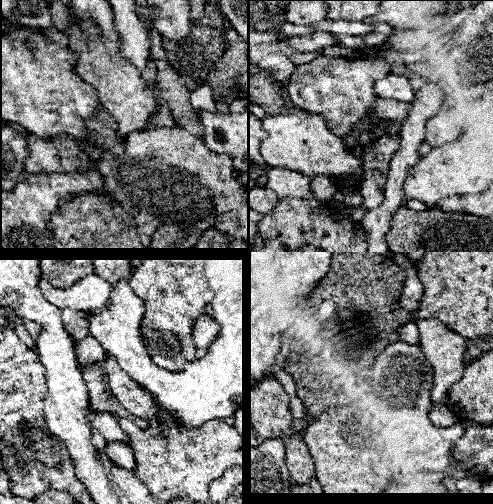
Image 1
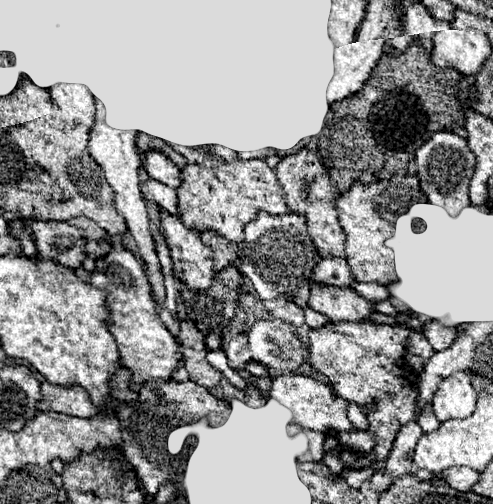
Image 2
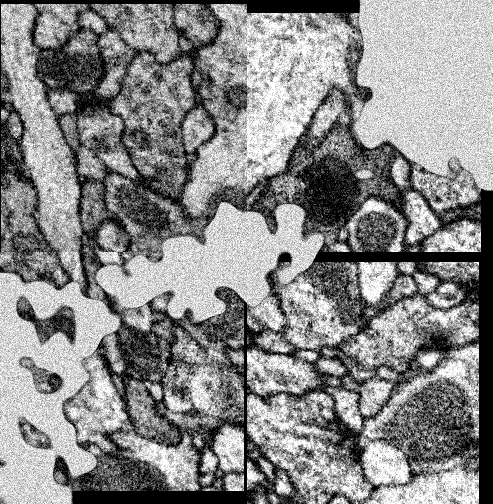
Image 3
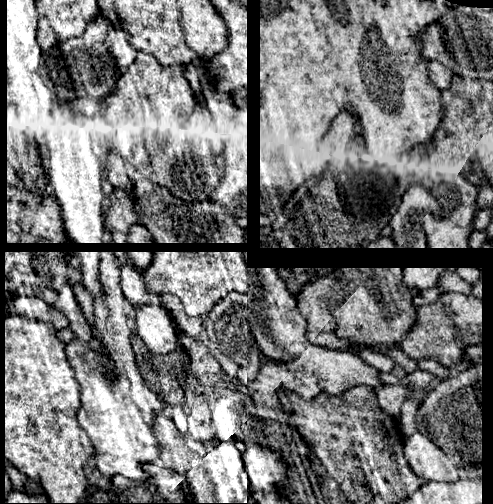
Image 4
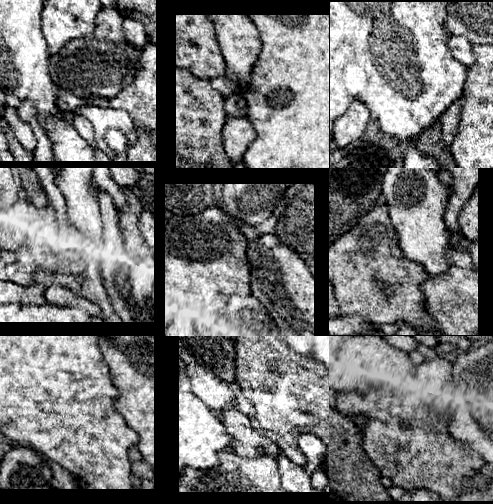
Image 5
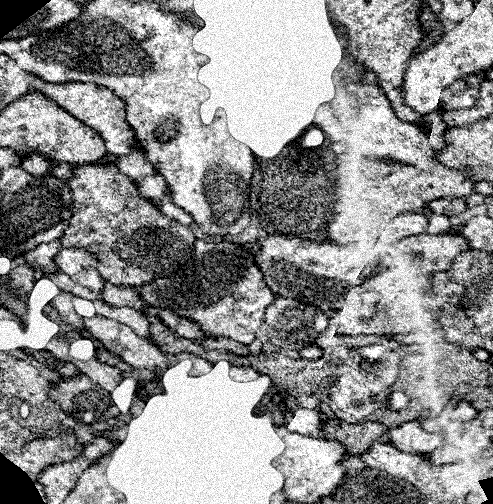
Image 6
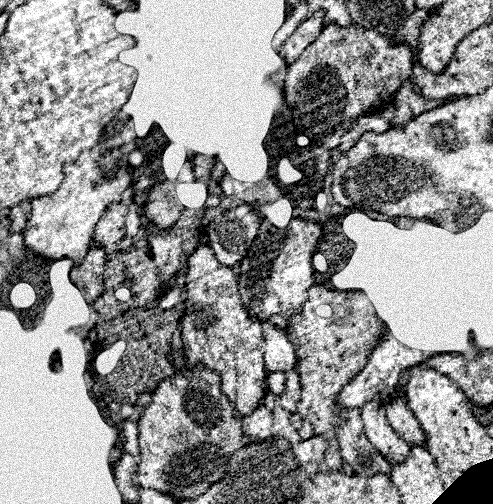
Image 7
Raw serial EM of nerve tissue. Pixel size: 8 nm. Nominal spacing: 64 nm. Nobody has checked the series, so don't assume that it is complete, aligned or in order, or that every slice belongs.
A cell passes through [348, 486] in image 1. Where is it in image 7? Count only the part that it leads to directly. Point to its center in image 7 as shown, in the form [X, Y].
[334, 335]

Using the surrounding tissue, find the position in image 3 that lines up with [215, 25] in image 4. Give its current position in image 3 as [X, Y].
[215, 24]

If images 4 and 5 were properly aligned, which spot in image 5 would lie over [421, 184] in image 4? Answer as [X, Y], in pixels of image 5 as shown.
[422, 162]

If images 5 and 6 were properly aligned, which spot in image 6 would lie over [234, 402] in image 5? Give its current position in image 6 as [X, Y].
[313, 413]

